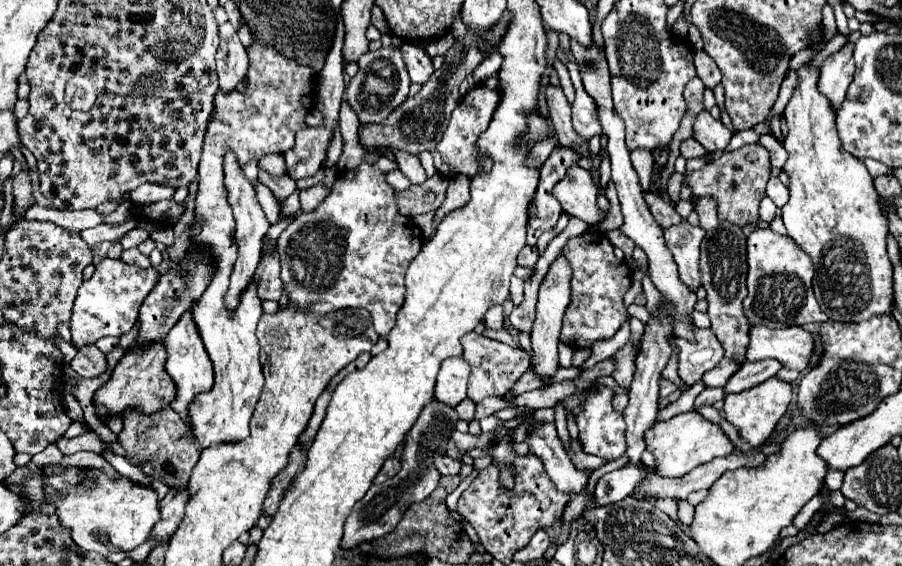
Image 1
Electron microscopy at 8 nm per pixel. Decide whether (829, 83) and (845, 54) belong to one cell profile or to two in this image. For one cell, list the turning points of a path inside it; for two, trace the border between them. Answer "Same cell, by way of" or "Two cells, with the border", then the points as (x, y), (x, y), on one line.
Same cell, by way of (836, 69)

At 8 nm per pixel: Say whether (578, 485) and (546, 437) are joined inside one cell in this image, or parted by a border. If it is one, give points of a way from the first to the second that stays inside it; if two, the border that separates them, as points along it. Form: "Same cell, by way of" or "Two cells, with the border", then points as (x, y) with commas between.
Same cell, by way of (563, 459)

